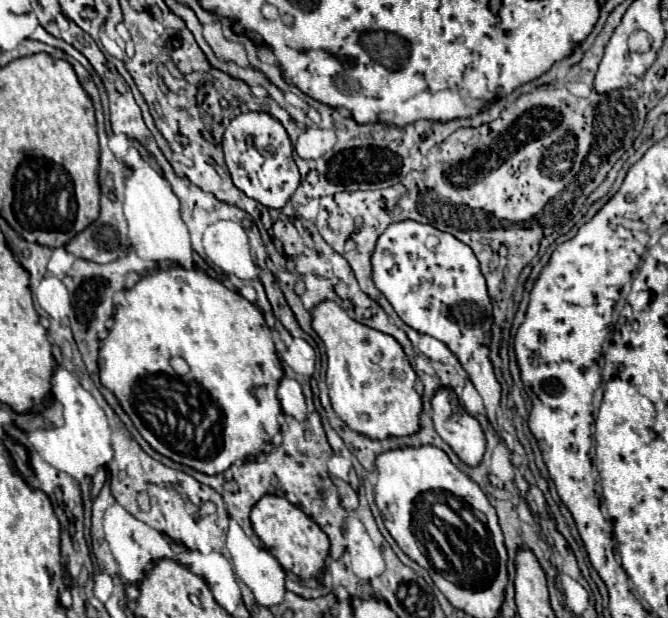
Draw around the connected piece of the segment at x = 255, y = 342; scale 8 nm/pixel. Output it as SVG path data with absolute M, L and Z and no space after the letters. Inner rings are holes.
M177 266L177 268L155 270L153 274L141 276L133 288L125 290L125 302L117 306L117 312L113 314L113 326L109 328L109 334L101 344L103 344L101 350L99 350L99 352L103 352L103 362L101 362L101 354L99 354L101 384L117 396L121 408L127 412L133 426L151 444L151 448L157 450L159 454L171 458L173 462L185 464L185 466L195 468L203 474L221 474L233 462L261 454L263 444L271 442L273 436L279 432L279 420L277 418L281 414L281 404L277 400L277 386L279 386L279 380L283 378L283 370L281 370L281 362L275 354L271 328L265 324L263 314L259 312L259 308L253 302L245 300L237 290L229 290L227 286L223 286L223 282L211 278L203 270L197 270L197 268L185 270L185 268ZM171 356L181 356L189 364L189 372L185 376L175 374L175 370L169 364Z

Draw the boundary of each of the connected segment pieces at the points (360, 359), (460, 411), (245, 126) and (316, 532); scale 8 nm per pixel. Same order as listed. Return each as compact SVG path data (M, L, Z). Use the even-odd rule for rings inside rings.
M325 300L313 310L313 330L321 336L327 352L327 388L329 388L329 398L335 414L357 434L367 436L369 440L387 440L389 436L403 438L403 436L413 436L421 430L419 416L421 416L421 394L415 392L415 382L417 374L411 368L401 344L379 330L373 330L365 324L355 322L345 314L343 308L339 308L335 302Z
M441 388L431 404L437 434L451 446L463 464L477 466L485 452L485 436L479 422L459 404L449 388Z
M245 112L233 118L223 134L223 152L233 184L267 208L283 208L299 186L299 168L293 160L289 134L267 112Z
M265 494L251 510L251 524L265 548L269 548L269 552L277 556L279 564L285 570L297 574L301 580L315 578L325 568L325 558L329 554L329 538L309 516L305 516L287 498Z

